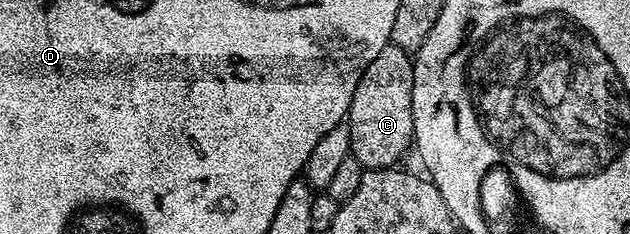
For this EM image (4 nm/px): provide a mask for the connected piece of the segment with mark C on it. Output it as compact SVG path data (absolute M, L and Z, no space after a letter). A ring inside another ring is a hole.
M389 41L366 65L350 109L346 116L346 126L350 133L350 154L370 171L387 171L395 168L414 143L414 113L412 112L412 94L414 93L413 56Z

